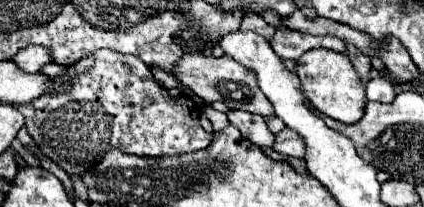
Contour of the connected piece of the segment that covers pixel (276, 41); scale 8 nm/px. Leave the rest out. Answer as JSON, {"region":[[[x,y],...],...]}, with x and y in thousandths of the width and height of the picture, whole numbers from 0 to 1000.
{"region":[[[651,150],[637,188],[637,217],[665,285],[703,285],[712,256],[750,227],[788,237],[802,256],[811,237],[811,198],[788,169],[722,169],[703,150]]]}

